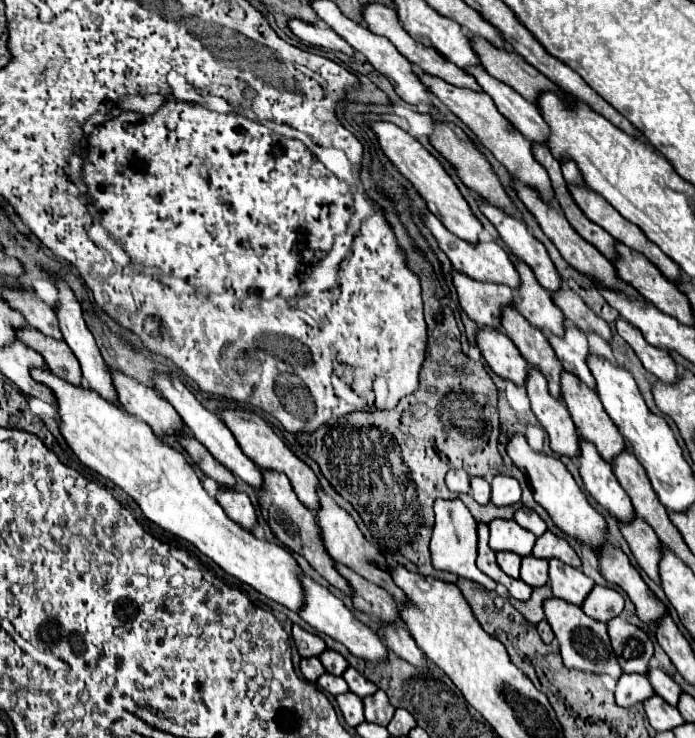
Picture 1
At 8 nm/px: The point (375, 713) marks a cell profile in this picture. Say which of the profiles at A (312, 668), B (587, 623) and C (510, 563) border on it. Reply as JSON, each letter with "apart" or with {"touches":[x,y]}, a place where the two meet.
{"A":"apart","B":"apart","C":"apart"}

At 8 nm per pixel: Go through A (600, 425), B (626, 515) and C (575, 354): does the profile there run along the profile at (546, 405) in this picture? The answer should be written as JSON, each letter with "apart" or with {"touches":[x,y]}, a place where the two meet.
{"A":{"touches":[572,419]},"B":{"touches":[579,449]},"C":"apart"}

